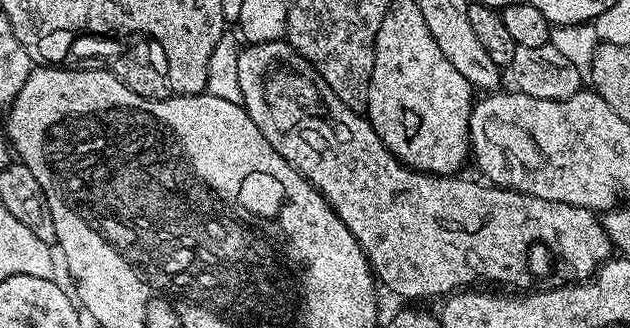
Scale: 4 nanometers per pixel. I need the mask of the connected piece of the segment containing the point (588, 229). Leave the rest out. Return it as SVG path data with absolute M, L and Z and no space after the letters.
M277 41L243 46L238 53L238 67L240 93L242 94L241 104L252 117L252 121L256 121L260 133L264 133L264 137L272 145L272 149L276 149L276 153L280 153L280 157L284 157L284 161L288 161L309 181L312 187L325 197L330 208L340 217L340 221L344 221L344 225L348 225L352 237L356 237L366 259L370 262L370 270L374 272L377 282L383 288L386 286L392 294L406 299L402 301L422 301L418 299L430 299L433 295L449 296L451 293L465 288L469 284L466 282L473 275L483 275L486 279L499 279L502 283L514 283L526 271L526 262L530 259L530 246L533 243L543 243L550 250L550 255L554 258L554 271L562 278L559 279L562 281L585 281L593 276L601 264L611 258L610 238L606 235L606 230L602 228L601 218L598 218L595 212L589 211L587 207L577 207L560 201L548 201L544 197L527 195L525 191L510 191L507 187L495 187L482 181L473 183L470 179L458 179L462 177L457 174L429 175L427 171L414 171L410 167L404 167L402 162L382 144L376 129L370 124L365 114L344 105L344 101L340 101L340 97L336 97L336 93L332 93L328 81L324 81L324 77L320 77L317 69L308 61L304 61L304 57L300 57L300 53L296 53L296 49L292 49L289 43Z

